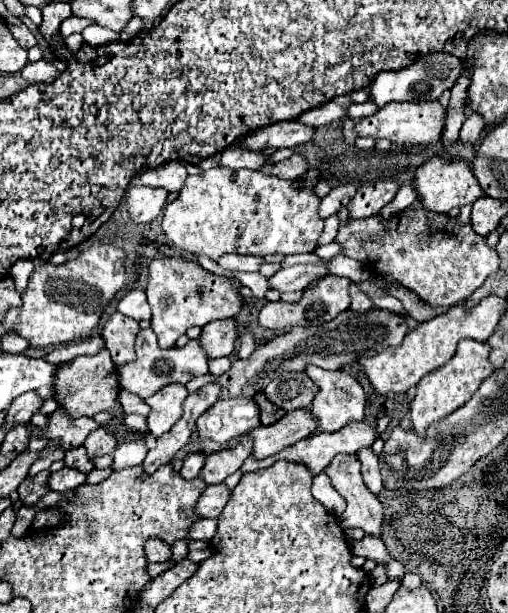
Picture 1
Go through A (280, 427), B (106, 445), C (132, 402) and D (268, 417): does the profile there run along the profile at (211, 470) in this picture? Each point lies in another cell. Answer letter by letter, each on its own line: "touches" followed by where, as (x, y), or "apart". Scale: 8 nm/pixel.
A: touches (251, 447)
B: apart
C: apart
D: apart

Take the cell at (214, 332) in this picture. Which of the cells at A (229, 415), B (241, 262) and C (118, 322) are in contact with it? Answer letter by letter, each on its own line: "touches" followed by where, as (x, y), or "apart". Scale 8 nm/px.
A: apart
B: apart
C: apart

